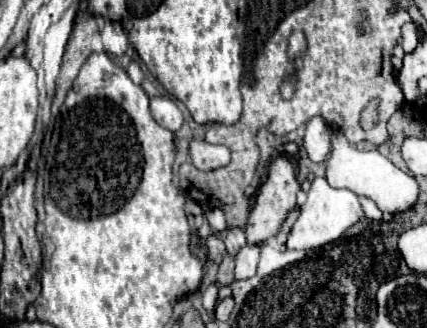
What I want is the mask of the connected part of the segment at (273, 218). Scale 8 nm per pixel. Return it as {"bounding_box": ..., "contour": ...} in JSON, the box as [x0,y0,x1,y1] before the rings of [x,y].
{"bounding_box":[245,156,299,246],"contour":[[[277,156],[275,160],[271,160],[269,176],[261,184],[261,188],[259,188],[259,194],[255,198],[253,210],[251,210],[247,226],[245,226],[245,236],[247,236],[247,244],[249,246],[263,244],[263,242],[267,242],[269,238],[273,238],[279,232],[279,228],[285,222],[289,210],[295,208],[295,194],[297,194],[297,190],[299,190],[299,182],[297,182],[293,160],[289,156]]]}

